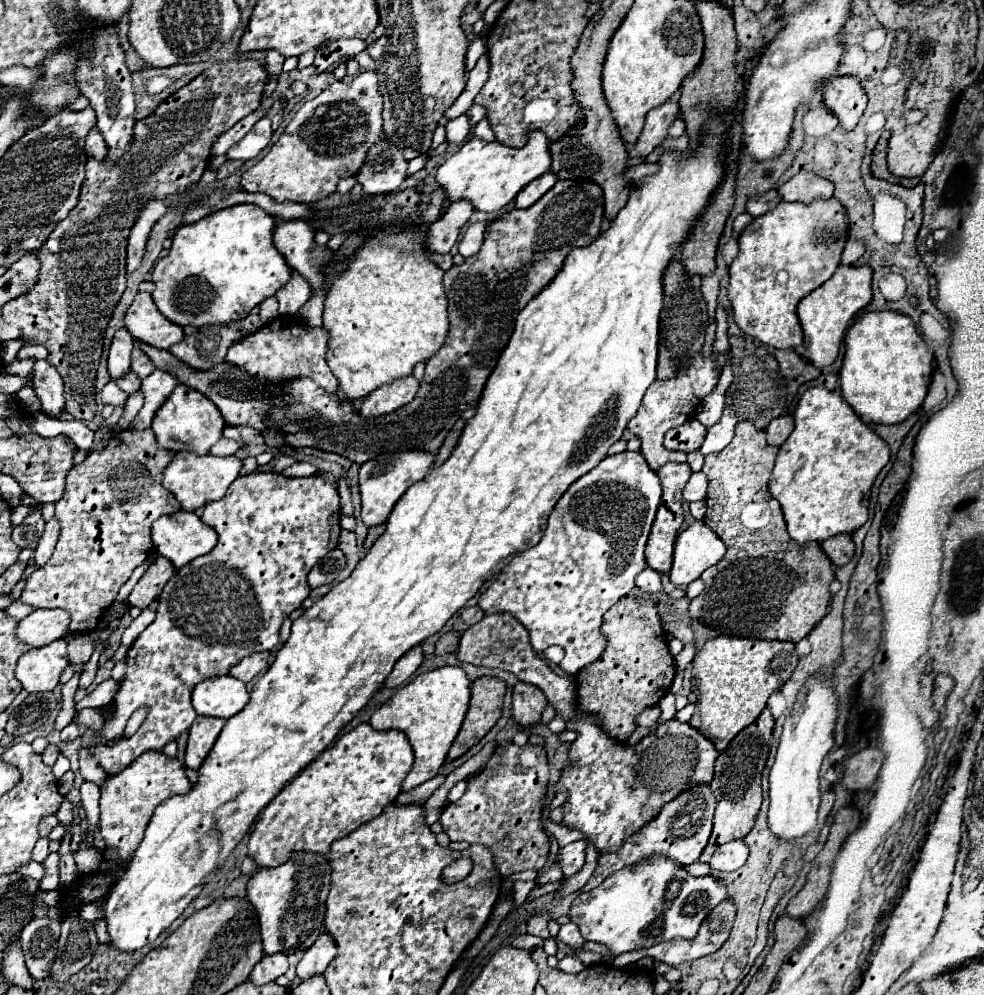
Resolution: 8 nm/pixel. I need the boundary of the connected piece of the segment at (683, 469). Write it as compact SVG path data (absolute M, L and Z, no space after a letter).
M664 464L658 472L658 478L662 482L662 500L656 512L656 520L650 530L650 538L646 544L646 564L654 568L660 574L668 574L672 566L672 552L674 552L674 542L680 532L680 526L684 522L684 510L682 510L682 488L688 482L692 468L688 464Z

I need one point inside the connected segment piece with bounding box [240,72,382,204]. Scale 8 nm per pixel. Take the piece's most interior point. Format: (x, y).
(327, 139)

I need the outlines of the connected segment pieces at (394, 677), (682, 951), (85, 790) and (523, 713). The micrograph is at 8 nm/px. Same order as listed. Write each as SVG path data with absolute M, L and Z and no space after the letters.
M414 646L408 654L404 654L398 662L396 662L396 666L394 666L394 670L390 672L390 676L388 676L388 680L386 680L386 688L396 688L396 686L400 686L400 684L404 684L416 670L418 670L418 666L422 664L422 658L424 658L424 650L422 650L422 646Z
M726 898L724 902L720 902L720 906L714 906L710 912L708 912L708 918L704 918L696 938L692 940L682 940L682 938L674 938L672 942L662 942L662 944L656 944L652 948L635 950L621 954L614 958L612 965L617 969L624 969L628 964L635 963L643 957L652 956L654 960L658 962L664 962L664 964L670 964L670 966L678 966L682 962L688 962L688 960L698 960L702 956L708 956L712 952L716 952L730 936L730 930L732 930L732 924L734 924L734 918L736 918L736 904Z
M84 782L80 786L80 794L82 794L82 804L86 808L88 814L88 822L90 824L98 824L98 798L100 798L100 786L94 782Z
M518 682L514 686L514 700L512 700L512 718L522 728L532 728L540 722L540 714L546 706L544 692L532 684Z

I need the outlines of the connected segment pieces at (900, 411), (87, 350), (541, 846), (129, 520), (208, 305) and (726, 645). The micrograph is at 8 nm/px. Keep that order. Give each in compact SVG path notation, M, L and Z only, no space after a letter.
M892 310L866 312L850 326L844 344L846 352L840 370L842 396L864 422L904 422L922 406L932 380L934 356L916 332L910 316Z
M230 60L214 64L212 68L196 76L190 84L172 94L166 102L162 102L152 116L136 122L132 148L120 160L120 164L112 164L110 168L108 160L92 158L86 164L86 178L76 210L72 210L72 214L68 214L68 218L64 218L64 222L60 222L60 226L52 230L48 242L40 248L38 258L42 268L38 282L28 294L8 302L2 308L4 322L20 326L20 330L24 332L24 342L42 344L48 348L48 362L56 366L64 380L66 412L72 414L76 420L94 420L98 416L94 386L96 370L100 362L104 330L108 326L112 310L126 290L126 238L138 212L148 198L168 200L174 194L184 194L192 184L202 178L202 172L210 162L210 148L214 140L260 106L266 80L266 68L260 66L256 60Z
M504 740L498 744L484 770L468 780L464 796L458 802L446 804L438 822L450 840L488 846L502 876L530 868L542 870L550 852L548 834L540 824L548 782L550 770L544 746L534 746L530 742L526 746L516 746Z
M124 430L116 434L108 448L102 452L90 452L88 458L74 466L66 478L66 492L56 502L56 518L60 520L60 540L54 548L52 558L34 574L26 578L26 588L20 596L22 602L34 608L62 608L70 612L70 632L92 632L104 610L116 598L120 586L132 576L134 568L140 566L152 552L150 526L154 520L180 510L174 494L162 486L162 472L172 462L174 452L162 450L156 442L154 432L148 430Z
M254 204L224 208L200 222L178 228L168 256L158 260L152 270L156 308L178 326L198 328L244 318L290 278L290 266L272 244L274 228L276 220Z
M716 636L706 640L692 660L692 692L696 694L696 710L690 726L722 752L740 730L760 716L770 694L784 686L796 666L798 654L794 652L794 644L784 640L746 640L736 636Z

